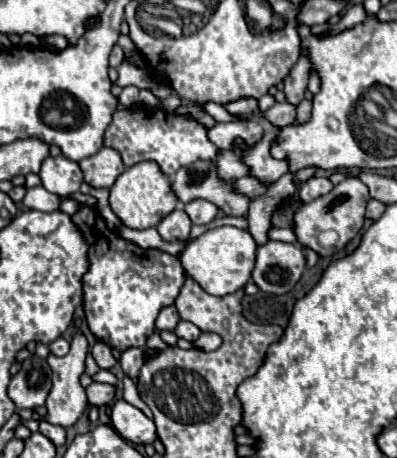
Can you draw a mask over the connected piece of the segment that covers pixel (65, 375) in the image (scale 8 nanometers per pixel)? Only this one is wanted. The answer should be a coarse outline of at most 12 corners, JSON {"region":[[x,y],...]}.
{"region":[[82,331],[66,357],[48,355],[52,389],[46,421],[74,425],[88,401],[80,375],[88,355]]}

